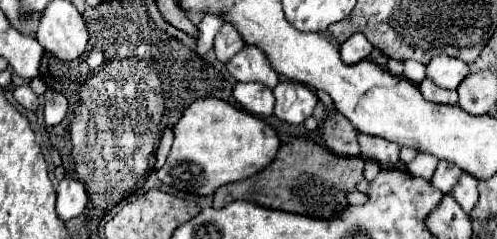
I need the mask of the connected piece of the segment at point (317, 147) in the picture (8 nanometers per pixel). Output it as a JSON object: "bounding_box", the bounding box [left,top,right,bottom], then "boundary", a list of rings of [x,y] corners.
{"bounding_box":[213,138,363,216],"boundary":[[[297,138],[291,144],[283,144],[275,160],[259,174],[241,182],[225,184],[215,192],[213,208],[223,208],[235,200],[247,200],[265,208],[307,214],[307,216],[331,216],[343,210],[343,200],[355,184],[363,180],[363,158],[343,158],[327,150],[315,140]]]}

